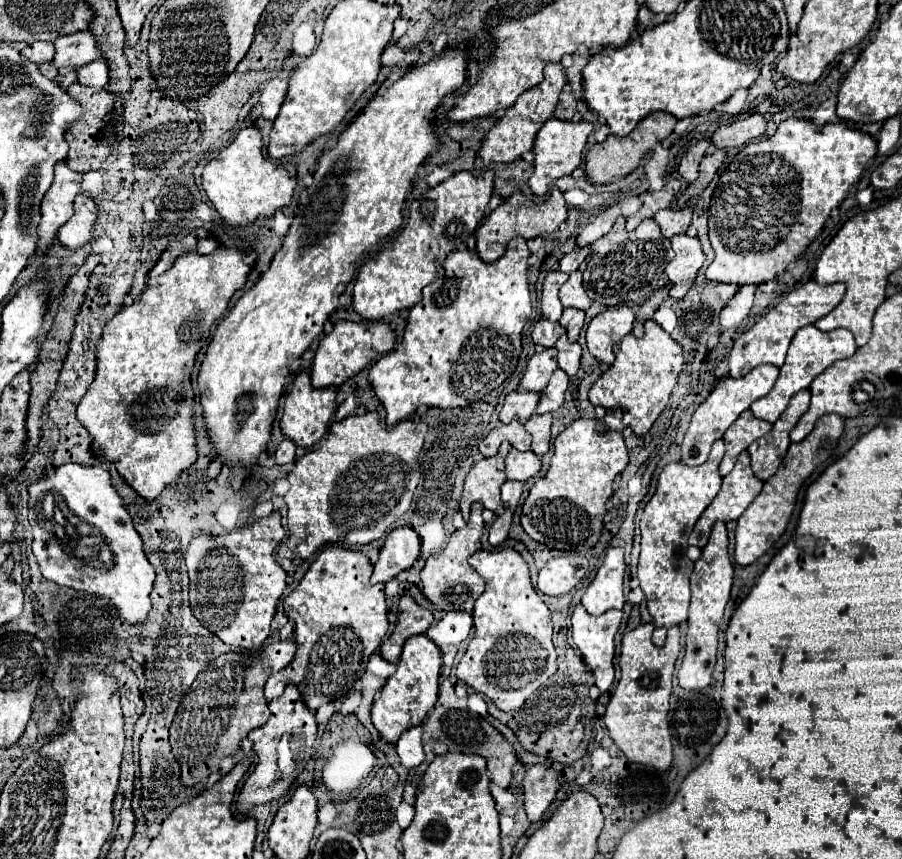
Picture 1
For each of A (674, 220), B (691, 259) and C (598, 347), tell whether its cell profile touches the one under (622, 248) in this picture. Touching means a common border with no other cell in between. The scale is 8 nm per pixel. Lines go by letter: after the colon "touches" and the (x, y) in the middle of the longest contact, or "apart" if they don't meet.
A: touches (660, 229)
B: touches (673, 256)
C: touches (617, 305)

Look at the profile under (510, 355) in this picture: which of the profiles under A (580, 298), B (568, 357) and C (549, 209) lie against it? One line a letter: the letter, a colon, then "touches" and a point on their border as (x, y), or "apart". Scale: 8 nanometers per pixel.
A: apart
B: apart
C: touches (503, 254)

